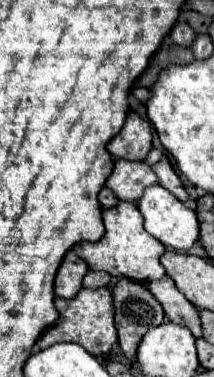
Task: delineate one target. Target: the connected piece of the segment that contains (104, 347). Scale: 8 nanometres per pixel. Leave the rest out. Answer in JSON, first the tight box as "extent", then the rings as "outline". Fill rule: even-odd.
{"extent":[36,288,118,356],"outline":[[[82,288],[76,298],[72,298],[72,300],[56,298],[54,304],[56,304],[56,310],[60,312],[60,318],[52,328],[48,328],[42,334],[42,338],[36,342],[36,350],[50,348],[50,346],[54,346],[58,342],[80,344],[92,356],[100,356],[100,354],[106,354],[106,352],[112,350],[112,346],[116,344],[118,338],[116,338],[116,328],[114,328],[112,292],[108,288],[98,288],[98,290]]]}

